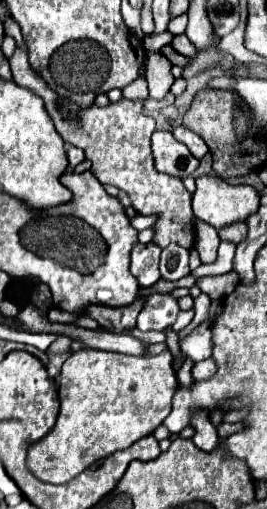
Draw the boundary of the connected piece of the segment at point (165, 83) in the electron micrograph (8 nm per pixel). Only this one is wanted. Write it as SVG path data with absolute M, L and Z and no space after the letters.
M148 53L146 81L148 81L148 91L152 99L162 99L170 91L170 85L174 83L170 69L172 69L172 63L162 53Z

